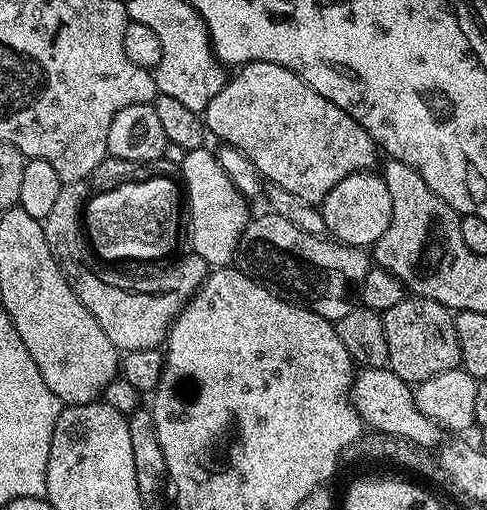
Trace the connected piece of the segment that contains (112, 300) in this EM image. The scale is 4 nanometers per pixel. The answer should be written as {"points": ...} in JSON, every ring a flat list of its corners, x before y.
{"points":[[77,180,71,184,63,183,60,195,52,206,51,212,42,221,44,238,76,298,88,306,88,314,100,322,100,330,108,334,108,342,118,348,119,353,132,350,158,348,166,339,170,325,187,304,190,297,201,288,208,275,208,265,204,258,187,254,175,268,167,270,163,276,154,276,151,280,142,280,138,289,121,288,118,284,109,284,102,280,98,272,93,272,86,265,86,252,78,248,78,239,83,239,83,215,88,201,88,184,86,180]]}

